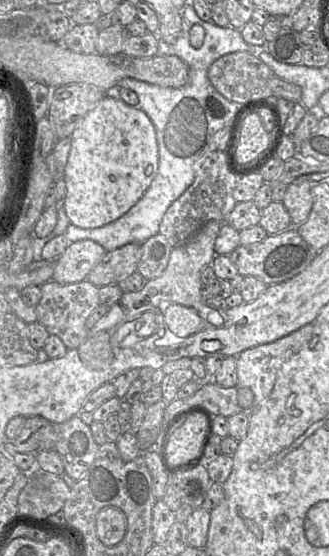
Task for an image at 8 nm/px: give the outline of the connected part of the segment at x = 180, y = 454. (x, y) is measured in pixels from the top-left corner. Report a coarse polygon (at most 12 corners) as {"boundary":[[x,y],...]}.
{"boundary":[[202,414],[189,416],[170,436],[166,456],[180,465],[199,451]]}

